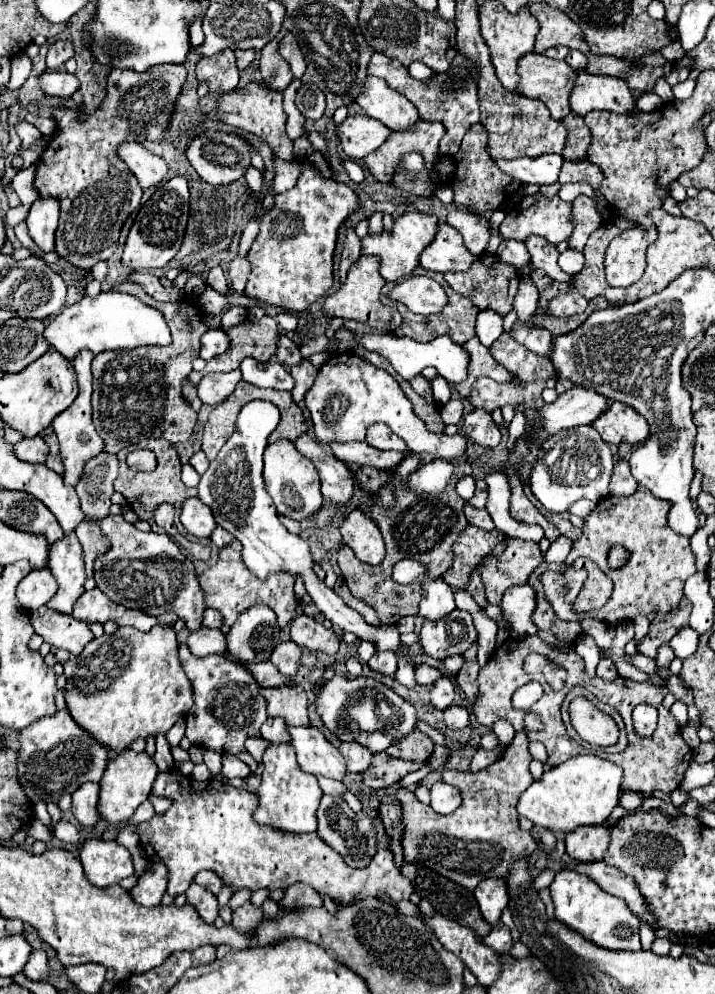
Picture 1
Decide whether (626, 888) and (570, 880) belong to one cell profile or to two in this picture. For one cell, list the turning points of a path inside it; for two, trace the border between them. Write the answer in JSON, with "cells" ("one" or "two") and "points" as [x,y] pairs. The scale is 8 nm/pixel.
{"cells":"two","points":[[565,867],[589,877],[606,893],[625,901],[629,905],[630,911],[639,919]]}

